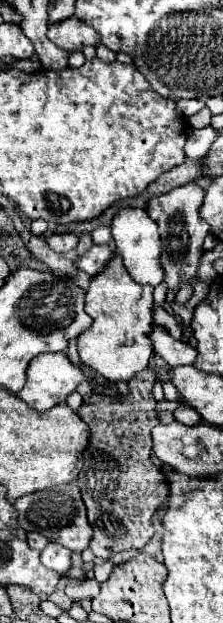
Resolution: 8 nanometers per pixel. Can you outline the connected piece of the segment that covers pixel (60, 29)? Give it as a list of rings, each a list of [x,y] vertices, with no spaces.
[[[71,17],[67,21],[61,21],[57,25],[49,25],[49,39],[61,47],[67,53],[81,51],[83,47],[99,47],[99,33],[91,29],[87,23],[77,21],[77,17]]]

